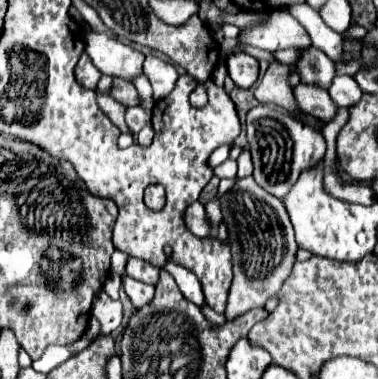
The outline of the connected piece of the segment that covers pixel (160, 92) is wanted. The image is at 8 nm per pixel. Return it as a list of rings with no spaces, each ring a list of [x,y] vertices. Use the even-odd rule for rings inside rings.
[[[146,56],[146,60],[144,60],[144,76],[152,84],[155,102],[168,96],[174,90],[174,84],[178,80],[176,68],[170,62],[160,60],[156,56]]]

